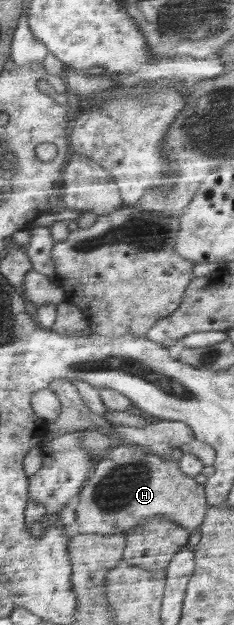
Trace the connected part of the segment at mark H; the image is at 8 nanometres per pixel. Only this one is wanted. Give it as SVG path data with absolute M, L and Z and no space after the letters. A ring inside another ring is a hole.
M116 445L95 463L90 476L78 494L78 505L75 509L76 519L68 528L71 535L104 533L112 535L124 533L138 524L152 520L154 516L165 516L172 522L178 522L188 530L197 530L202 526L207 515L206 487L198 484L179 468L178 460L170 460L150 452L147 446Z

